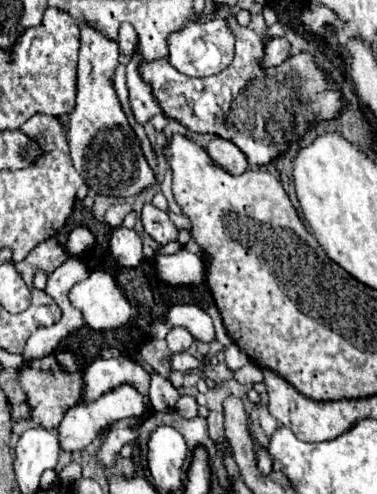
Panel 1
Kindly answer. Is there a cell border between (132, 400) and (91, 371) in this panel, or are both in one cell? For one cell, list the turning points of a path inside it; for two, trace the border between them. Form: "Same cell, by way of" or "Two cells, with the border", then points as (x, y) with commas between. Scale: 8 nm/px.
Two cells, with the border (82, 403), (92, 402), (99, 398), (99, 396), (110, 392), (113, 388), (127, 383), (132, 384), (144, 395), (145, 404), (149, 408)

